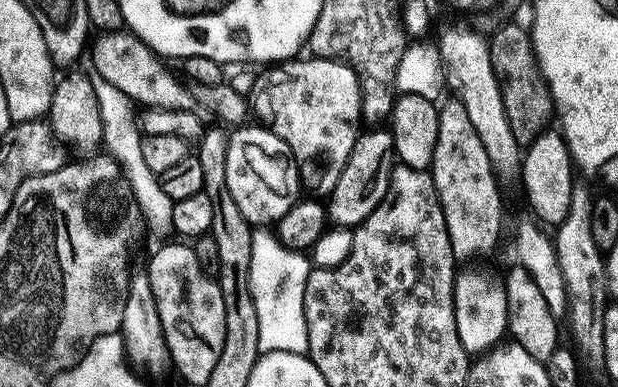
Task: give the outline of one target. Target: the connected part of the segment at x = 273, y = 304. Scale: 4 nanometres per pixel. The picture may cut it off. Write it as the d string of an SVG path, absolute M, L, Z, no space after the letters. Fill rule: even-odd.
M254 231L249 285L255 302L255 315L259 318L259 346L262 353L308 353L303 294L310 271L311 260L308 255L284 248L272 231Z

